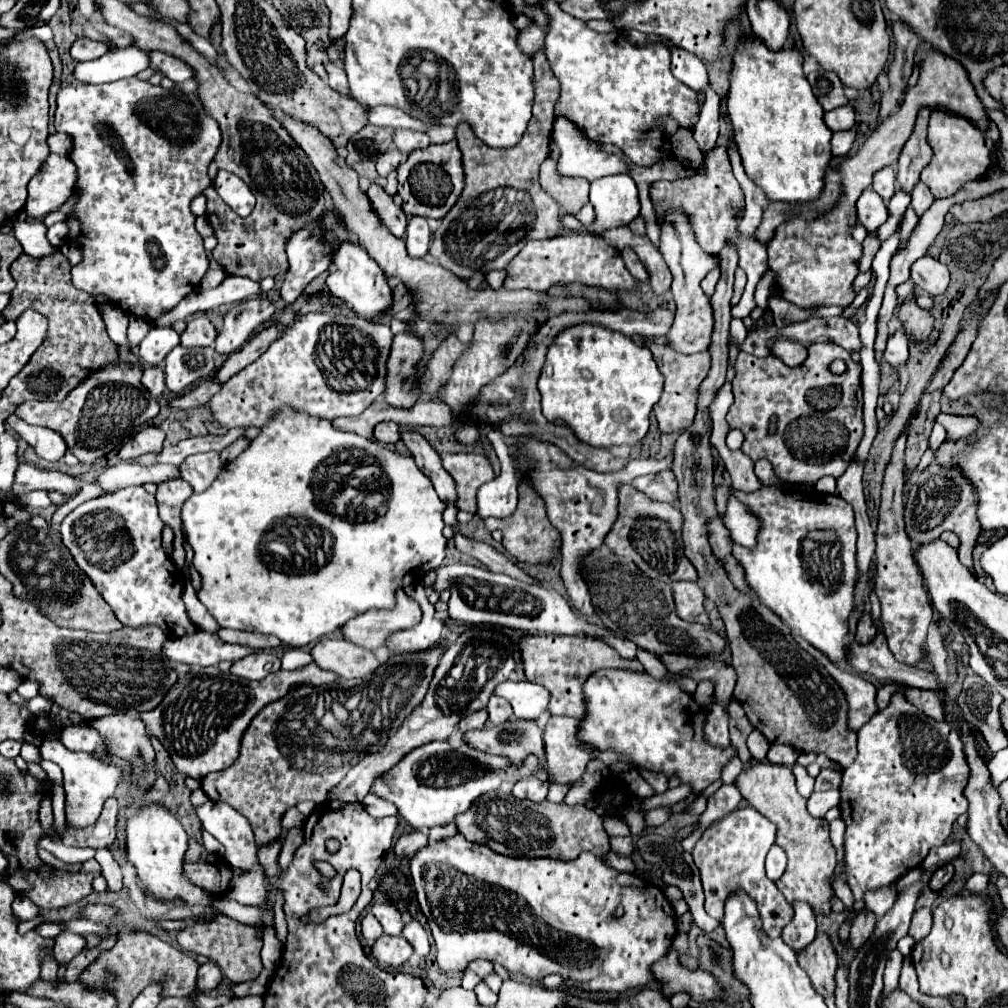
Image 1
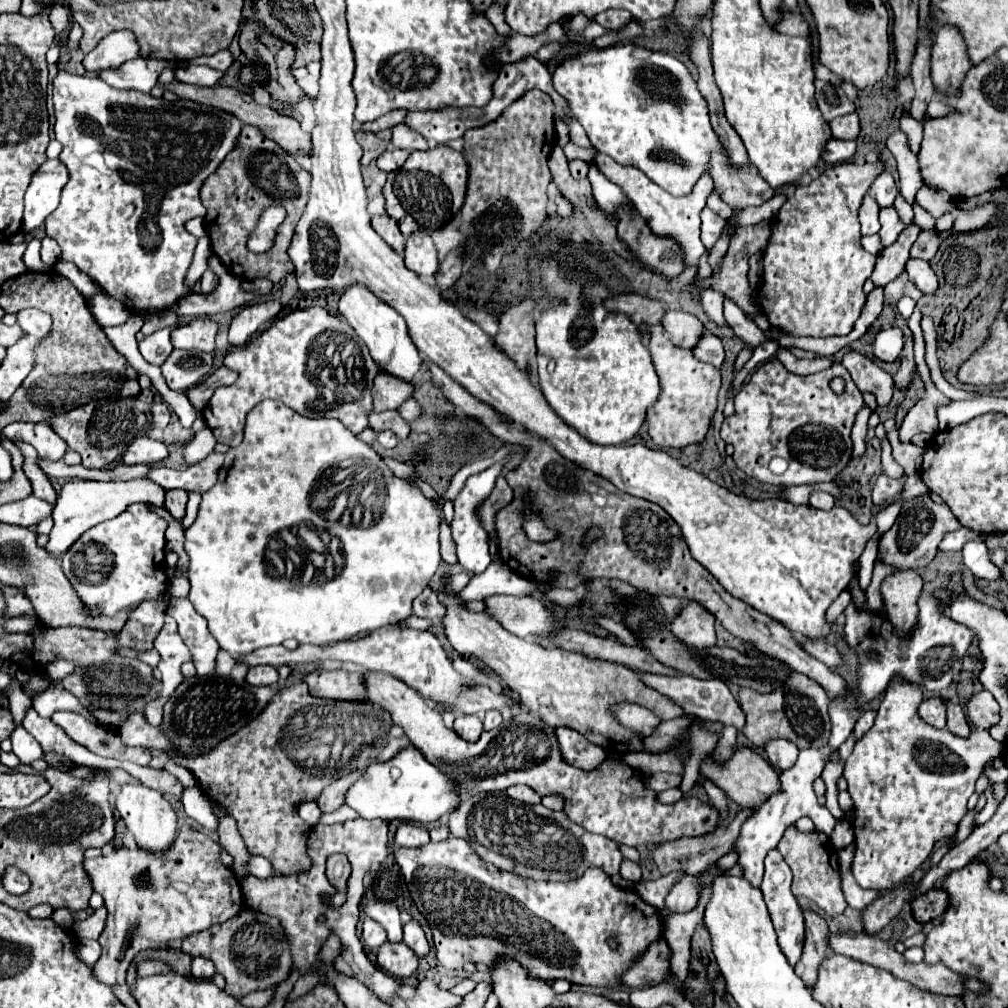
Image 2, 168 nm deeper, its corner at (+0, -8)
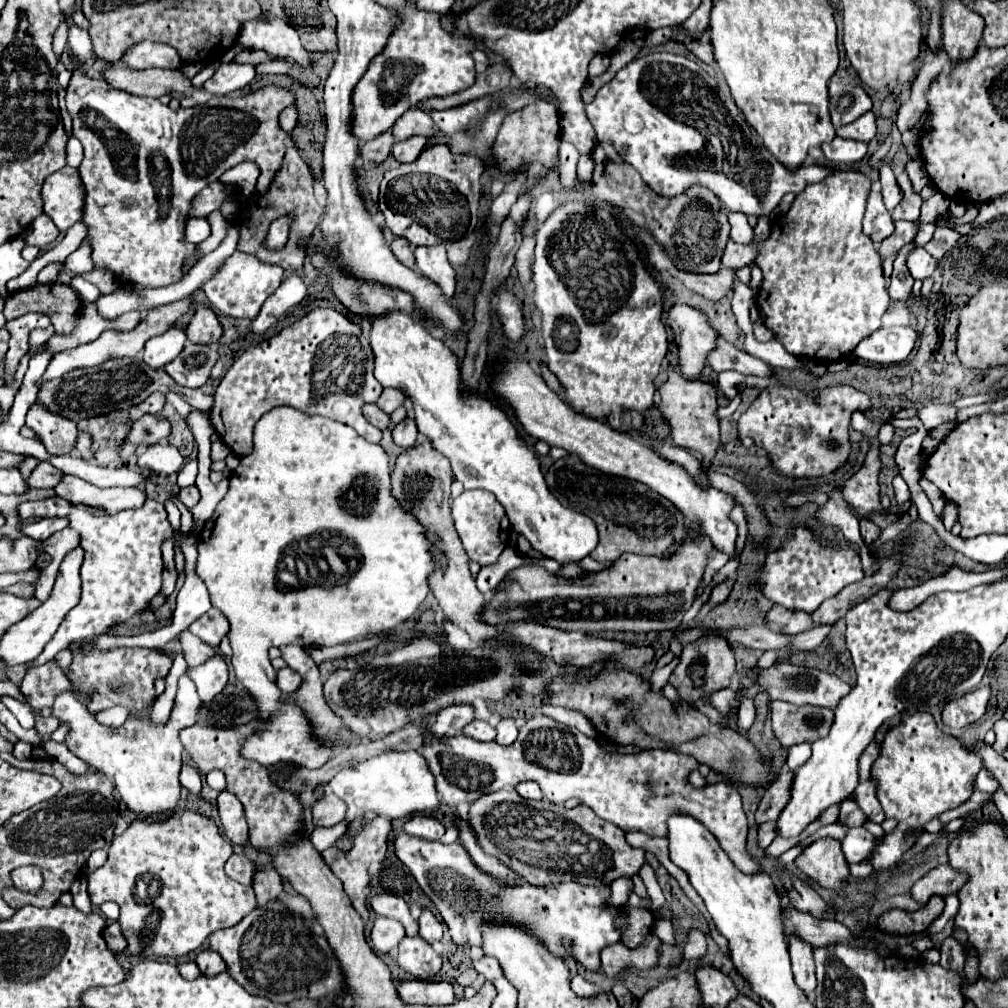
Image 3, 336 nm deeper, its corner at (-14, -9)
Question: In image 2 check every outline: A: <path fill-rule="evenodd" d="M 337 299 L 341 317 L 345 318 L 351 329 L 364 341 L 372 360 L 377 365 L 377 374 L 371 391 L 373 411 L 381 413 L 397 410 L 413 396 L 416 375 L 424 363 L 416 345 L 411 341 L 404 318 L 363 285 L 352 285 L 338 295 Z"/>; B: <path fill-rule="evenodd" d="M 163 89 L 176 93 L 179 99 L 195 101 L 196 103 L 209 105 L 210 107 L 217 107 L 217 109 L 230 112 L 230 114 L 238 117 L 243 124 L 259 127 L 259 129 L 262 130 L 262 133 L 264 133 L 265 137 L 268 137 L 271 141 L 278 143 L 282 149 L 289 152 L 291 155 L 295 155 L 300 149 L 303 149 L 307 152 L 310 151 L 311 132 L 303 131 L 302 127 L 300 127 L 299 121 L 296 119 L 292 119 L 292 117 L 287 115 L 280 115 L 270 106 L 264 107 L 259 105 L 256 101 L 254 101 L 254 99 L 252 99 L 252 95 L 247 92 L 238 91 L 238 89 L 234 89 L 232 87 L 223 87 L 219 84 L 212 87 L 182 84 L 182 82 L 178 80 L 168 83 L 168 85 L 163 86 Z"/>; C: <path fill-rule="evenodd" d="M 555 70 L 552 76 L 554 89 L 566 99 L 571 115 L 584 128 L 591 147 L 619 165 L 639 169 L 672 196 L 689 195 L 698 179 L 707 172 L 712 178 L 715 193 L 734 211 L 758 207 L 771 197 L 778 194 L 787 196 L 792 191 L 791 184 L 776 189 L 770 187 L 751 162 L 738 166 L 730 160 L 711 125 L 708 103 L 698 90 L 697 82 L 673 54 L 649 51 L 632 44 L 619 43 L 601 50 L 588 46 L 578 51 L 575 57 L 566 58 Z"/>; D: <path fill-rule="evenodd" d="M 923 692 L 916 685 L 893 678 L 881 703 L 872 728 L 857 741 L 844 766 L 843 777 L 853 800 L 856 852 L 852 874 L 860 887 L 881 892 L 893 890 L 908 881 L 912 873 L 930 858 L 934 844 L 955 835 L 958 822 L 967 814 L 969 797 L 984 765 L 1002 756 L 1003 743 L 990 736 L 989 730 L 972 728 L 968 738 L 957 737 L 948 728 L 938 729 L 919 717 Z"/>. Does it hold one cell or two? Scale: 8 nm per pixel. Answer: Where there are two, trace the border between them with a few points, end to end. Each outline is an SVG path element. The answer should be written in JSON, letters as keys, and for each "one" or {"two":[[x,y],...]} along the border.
{"A":{"two":[[377,374],[385,373],[395,376],[409,382],[413,386]]},"B":"one","C":"one","D":"one"}

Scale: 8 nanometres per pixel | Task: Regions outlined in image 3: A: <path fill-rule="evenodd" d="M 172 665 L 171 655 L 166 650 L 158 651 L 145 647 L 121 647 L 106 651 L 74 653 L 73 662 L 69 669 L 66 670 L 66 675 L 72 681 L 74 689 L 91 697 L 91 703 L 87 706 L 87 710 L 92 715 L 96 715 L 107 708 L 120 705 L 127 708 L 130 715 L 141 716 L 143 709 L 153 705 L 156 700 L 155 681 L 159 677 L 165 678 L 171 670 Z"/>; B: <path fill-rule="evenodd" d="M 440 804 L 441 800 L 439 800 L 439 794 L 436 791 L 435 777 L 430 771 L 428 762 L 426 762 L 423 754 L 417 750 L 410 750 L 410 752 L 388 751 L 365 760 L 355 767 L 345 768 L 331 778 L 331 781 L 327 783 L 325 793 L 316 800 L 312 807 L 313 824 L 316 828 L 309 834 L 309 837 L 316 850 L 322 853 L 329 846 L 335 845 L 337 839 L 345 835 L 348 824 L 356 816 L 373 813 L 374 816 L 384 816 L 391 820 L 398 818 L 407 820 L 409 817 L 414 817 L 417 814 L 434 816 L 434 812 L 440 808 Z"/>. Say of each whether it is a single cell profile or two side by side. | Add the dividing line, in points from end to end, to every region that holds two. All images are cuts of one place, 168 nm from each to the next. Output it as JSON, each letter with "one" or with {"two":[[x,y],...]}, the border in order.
{"A":"one","B":{"two":[[326,790],[330,790],[346,803],[345,816],[333,825],[316,827]]}}

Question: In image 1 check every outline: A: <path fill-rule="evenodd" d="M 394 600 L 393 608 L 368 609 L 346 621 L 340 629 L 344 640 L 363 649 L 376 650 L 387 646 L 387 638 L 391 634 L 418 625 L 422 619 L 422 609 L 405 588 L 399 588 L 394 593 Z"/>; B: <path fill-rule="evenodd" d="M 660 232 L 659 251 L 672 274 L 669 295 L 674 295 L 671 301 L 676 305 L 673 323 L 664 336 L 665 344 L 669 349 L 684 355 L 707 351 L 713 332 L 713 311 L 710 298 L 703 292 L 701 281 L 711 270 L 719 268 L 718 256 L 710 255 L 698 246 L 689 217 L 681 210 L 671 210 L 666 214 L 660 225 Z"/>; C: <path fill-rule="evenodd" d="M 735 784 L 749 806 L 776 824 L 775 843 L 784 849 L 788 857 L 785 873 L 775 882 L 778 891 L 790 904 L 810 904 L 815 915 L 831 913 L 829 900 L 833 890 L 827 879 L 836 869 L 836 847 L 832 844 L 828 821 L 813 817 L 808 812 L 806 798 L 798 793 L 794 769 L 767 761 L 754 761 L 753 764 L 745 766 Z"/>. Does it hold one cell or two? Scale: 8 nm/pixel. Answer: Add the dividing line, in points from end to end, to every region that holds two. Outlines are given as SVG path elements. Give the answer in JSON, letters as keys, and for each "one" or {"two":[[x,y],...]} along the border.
{"A":"one","B":"one","C":"one"}

